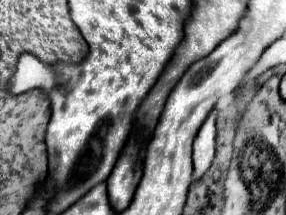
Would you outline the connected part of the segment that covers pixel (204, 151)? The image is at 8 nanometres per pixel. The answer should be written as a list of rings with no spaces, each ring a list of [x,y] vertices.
[[[212,111],[206,121],[202,123],[196,139],[194,139],[194,173],[196,177],[202,177],[212,159],[214,159],[214,151],[216,151],[216,111]]]

